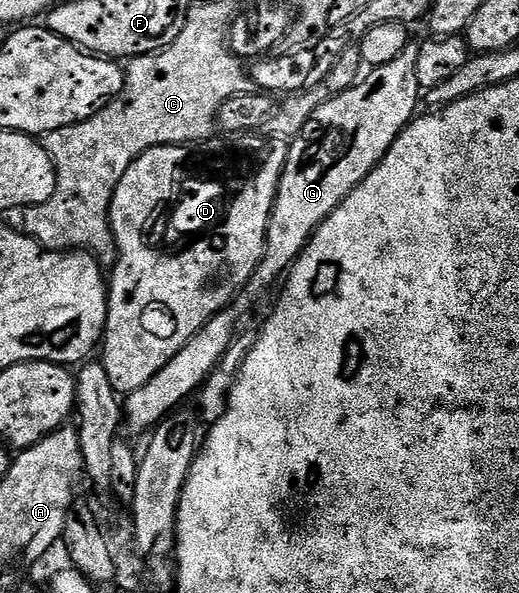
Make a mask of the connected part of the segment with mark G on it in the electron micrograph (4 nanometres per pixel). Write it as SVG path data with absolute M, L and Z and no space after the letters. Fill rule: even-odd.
M410 43L403 47L399 59L395 59L386 65L379 65L368 70L369 74L361 82L350 84L349 88L342 89L341 92L330 95L327 100L320 105L305 123L305 128L292 138L287 155L287 163L283 167L281 182L275 195L275 203L271 211L271 219L267 223L267 243L263 251L263 257L255 273L251 275L249 282L244 289L237 294L232 305L227 309L221 309L194 335L190 341L164 365L161 370L143 387L139 387L135 392L128 394L123 401L123 421L126 426L129 425L137 433L148 434L150 430L164 421L170 413L174 412L189 396L196 394L204 386L205 381L217 370L217 365L227 355L227 351L233 346L234 341L238 340L239 333L237 328L241 325L241 316L272 287L273 284L280 282L288 274L293 262L297 260L305 249L305 244L313 238L315 230L339 207L339 203L367 175L377 166L387 155L387 151L395 143L395 139L402 131L409 126L418 112L417 101L422 100L423 90L417 72L415 63L419 59L420 44Z

